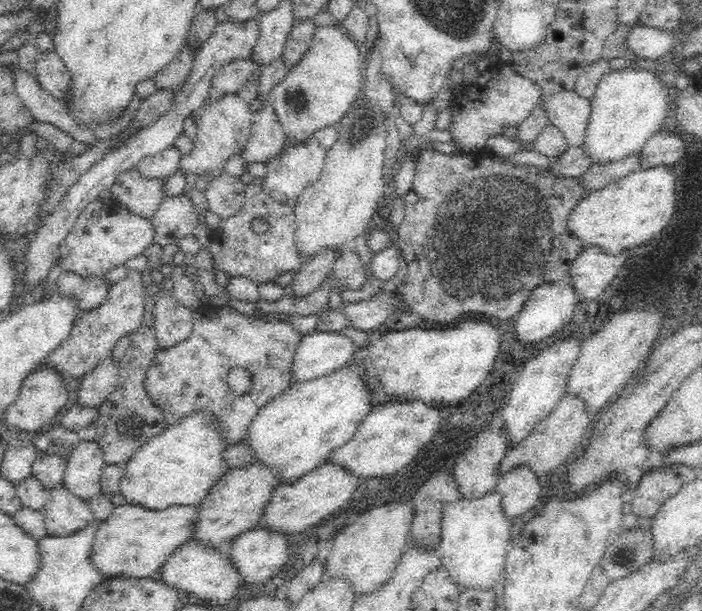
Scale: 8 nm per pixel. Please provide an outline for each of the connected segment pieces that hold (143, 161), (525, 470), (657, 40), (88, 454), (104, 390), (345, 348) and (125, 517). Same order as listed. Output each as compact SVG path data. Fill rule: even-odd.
M173 146L166 147L160 152L143 156L132 169L141 178L161 180L177 170L181 156Z
M528 463L510 467L495 486L503 495L502 507L510 518L524 513L539 502L541 488L538 474Z
M636 24L626 33L622 48L626 53L633 54L636 62L644 63L665 57L674 43L675 38L669 34Z
M82 440L78 443L65 463L61 487L68 494L87 503L102 493L99 482L105 463L94 441Z
M108 356L78 383L75 404L90 410L99 408L115 389L116 381L117 363Z
M313 332L302 336L289 362L289 386L339 370L354 347L352 340L339 333Z
M115 506L112 514L96 523L89 546L89 563L102 580L112 578L149 578L165 563L181 544L189 540L194 506L172 506L160 512L150 512L138 506Z

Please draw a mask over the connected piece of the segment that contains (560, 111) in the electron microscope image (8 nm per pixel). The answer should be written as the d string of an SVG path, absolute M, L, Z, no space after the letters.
M559 90L540 93L536 106L546 122L563 134L568 146L579 146L589 113L588 99L573 90Z

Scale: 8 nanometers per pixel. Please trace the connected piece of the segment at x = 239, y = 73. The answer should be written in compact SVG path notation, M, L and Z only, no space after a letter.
M234 60L218 67L209 86L209 98L214 100L222 95L237 94L252 74L253 64L246 60Z

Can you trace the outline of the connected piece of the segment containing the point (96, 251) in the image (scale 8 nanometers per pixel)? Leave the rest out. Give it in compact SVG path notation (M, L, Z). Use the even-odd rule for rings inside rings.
M115 199L92 200L79 212L66 236L60 241L55 266L61 273L75 274L80 278L103 278L109 270L124 265L148 248L152 242L152 225L146 218L130 213Z

